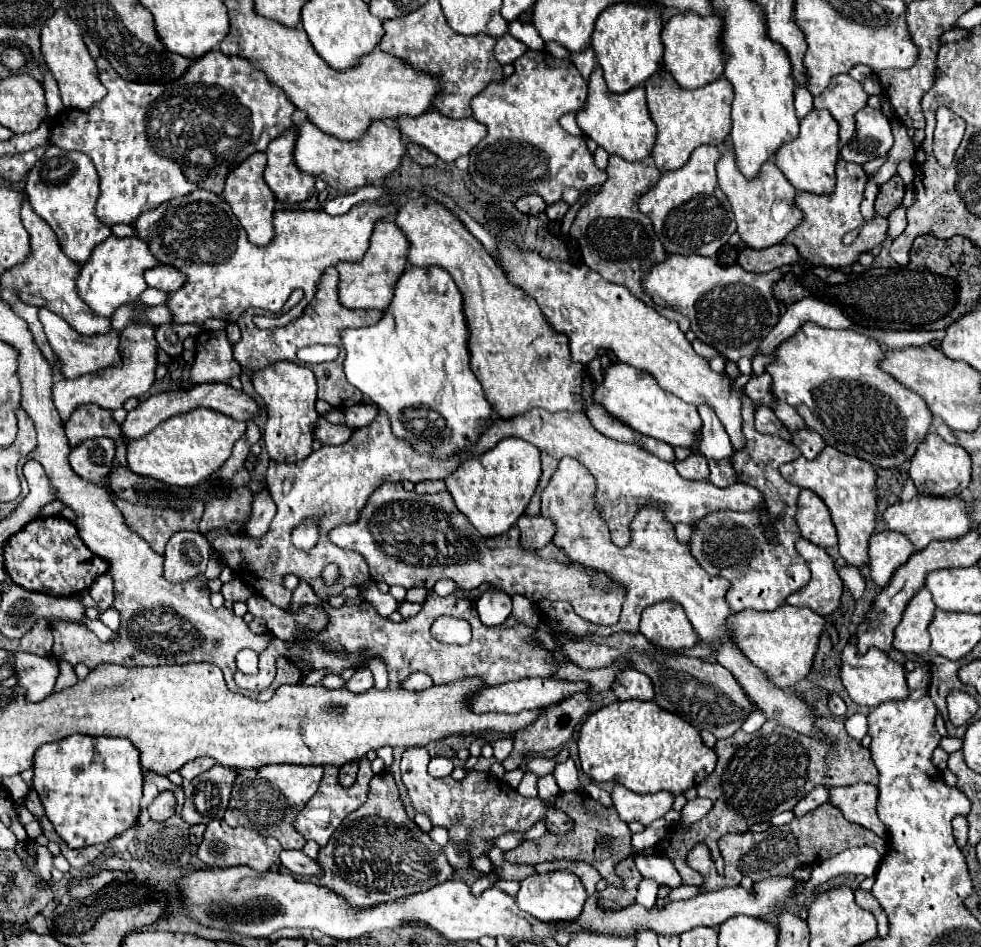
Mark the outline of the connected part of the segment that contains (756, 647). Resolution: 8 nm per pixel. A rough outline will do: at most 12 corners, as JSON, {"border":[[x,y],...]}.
{"border":[[807,607],[733,613],[725,629],[773,681],[809,673],[825,619]]}

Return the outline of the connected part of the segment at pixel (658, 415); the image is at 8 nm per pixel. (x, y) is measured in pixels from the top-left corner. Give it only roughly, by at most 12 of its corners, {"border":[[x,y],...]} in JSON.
{"border":[[611,363],[593,403],[633,431],[689,447],[701,417],[647,373]]}

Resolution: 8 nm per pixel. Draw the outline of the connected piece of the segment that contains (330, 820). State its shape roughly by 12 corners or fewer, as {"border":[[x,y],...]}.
{"border":[[371,761],[359,763],[357,781],[341,787],[338,769],[324,766],[319,791],[295,821],[295,829],[329,841],[339,823],[365,803]]}

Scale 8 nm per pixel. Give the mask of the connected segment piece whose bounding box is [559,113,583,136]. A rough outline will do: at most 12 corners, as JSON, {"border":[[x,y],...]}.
{"border":[[575,113],[565,114],[559,122],[573,136],[583,135]]}

